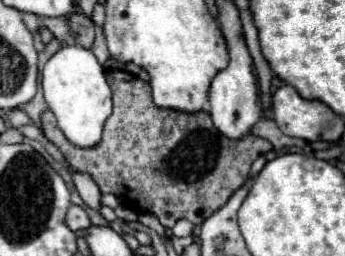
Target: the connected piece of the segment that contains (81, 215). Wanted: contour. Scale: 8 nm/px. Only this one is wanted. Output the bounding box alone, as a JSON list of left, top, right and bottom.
[65,205,91,231]

